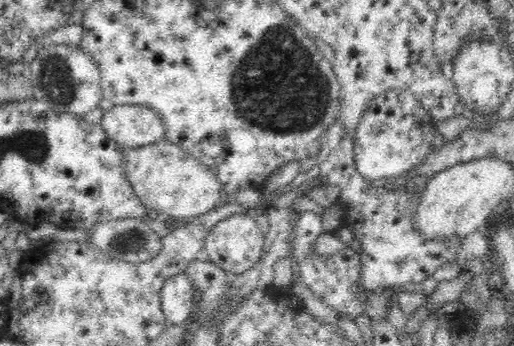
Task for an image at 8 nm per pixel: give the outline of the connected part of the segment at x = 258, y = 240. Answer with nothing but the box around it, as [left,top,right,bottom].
[203,213,265,274]

